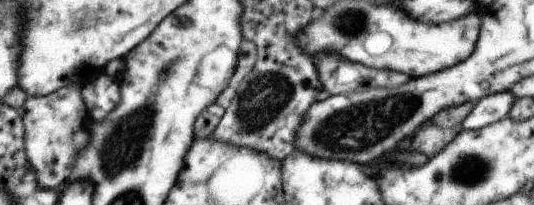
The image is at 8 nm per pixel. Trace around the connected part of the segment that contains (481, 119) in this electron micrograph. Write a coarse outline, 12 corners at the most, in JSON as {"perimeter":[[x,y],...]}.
{"perimeter":[[511,92],[474,104],[461,130],[480,130],[509,116]]}

